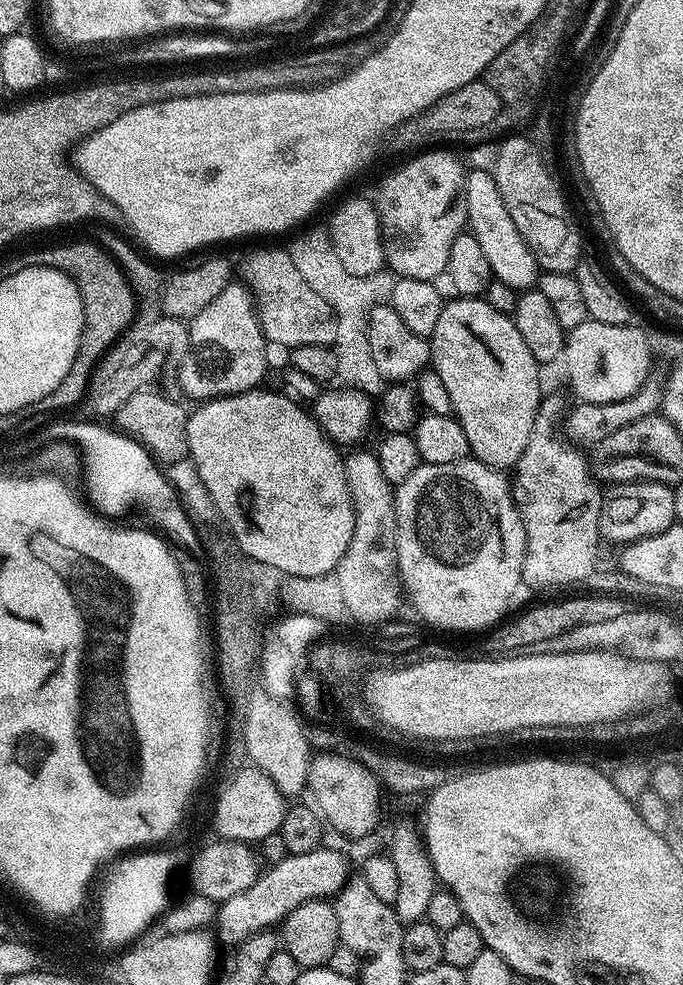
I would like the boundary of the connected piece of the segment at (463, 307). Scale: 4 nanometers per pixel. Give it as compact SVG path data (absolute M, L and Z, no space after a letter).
M452 298L447 301L434 325L430 337L432 350L431 367L440 375L453 403L453 413L457 422L466 430L469 453L482 461L488 468L511 470L515 468L530 434L534 430L534 418L540 413L541 365L536 363L534 354L526 347L518 326L514 326L511 316L502 314L490 306L484 298Z

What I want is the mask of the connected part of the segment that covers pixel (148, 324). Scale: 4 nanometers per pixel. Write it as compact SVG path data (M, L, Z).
M159 307L148 308L145 312L143 309L93 368L82 408L92 415L89 417L112 418L130 394L157 391L171 400L183 401L185 394L180 389L178 373L187 353L188 324L163 315Z

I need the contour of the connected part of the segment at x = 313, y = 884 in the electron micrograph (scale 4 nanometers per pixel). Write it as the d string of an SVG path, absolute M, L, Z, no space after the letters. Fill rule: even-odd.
M321 846L315 848L314 850L310 850L310 854L289 854L284 859L275 861L269 867L272 868L269 872L268 869L261 871L260 877L254 882L254 886L249 886L246 890L242 890L242 894L234 894L229 900L223 901L218 908L219 943L221 945L229 944L229 946L238 945L254 934L275 929L277 926L283 924L284 919L290 913L298 910L298 906L302 906L302 902L328 900L335 897L337 892L341 892L350 879L348 860L342 853L335 852L334 849L328 847Z

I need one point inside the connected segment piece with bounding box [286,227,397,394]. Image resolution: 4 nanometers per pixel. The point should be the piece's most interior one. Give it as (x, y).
(352, 298)

